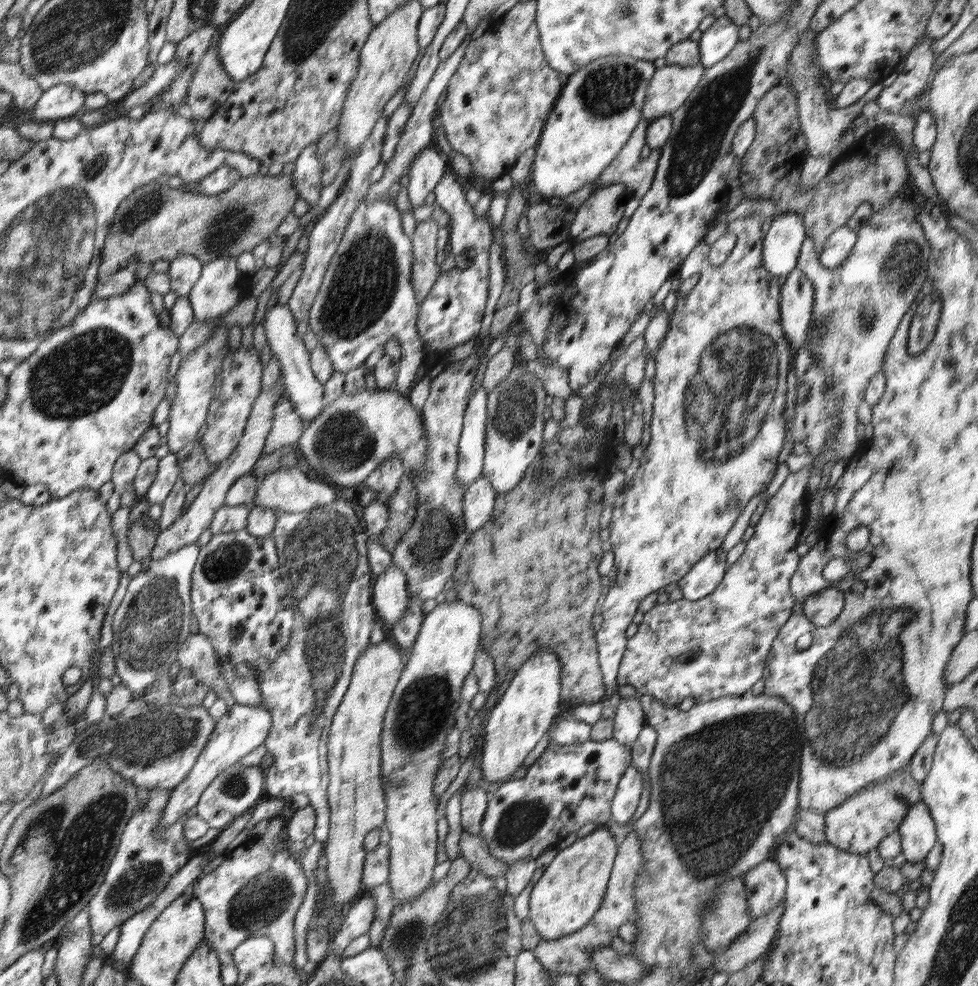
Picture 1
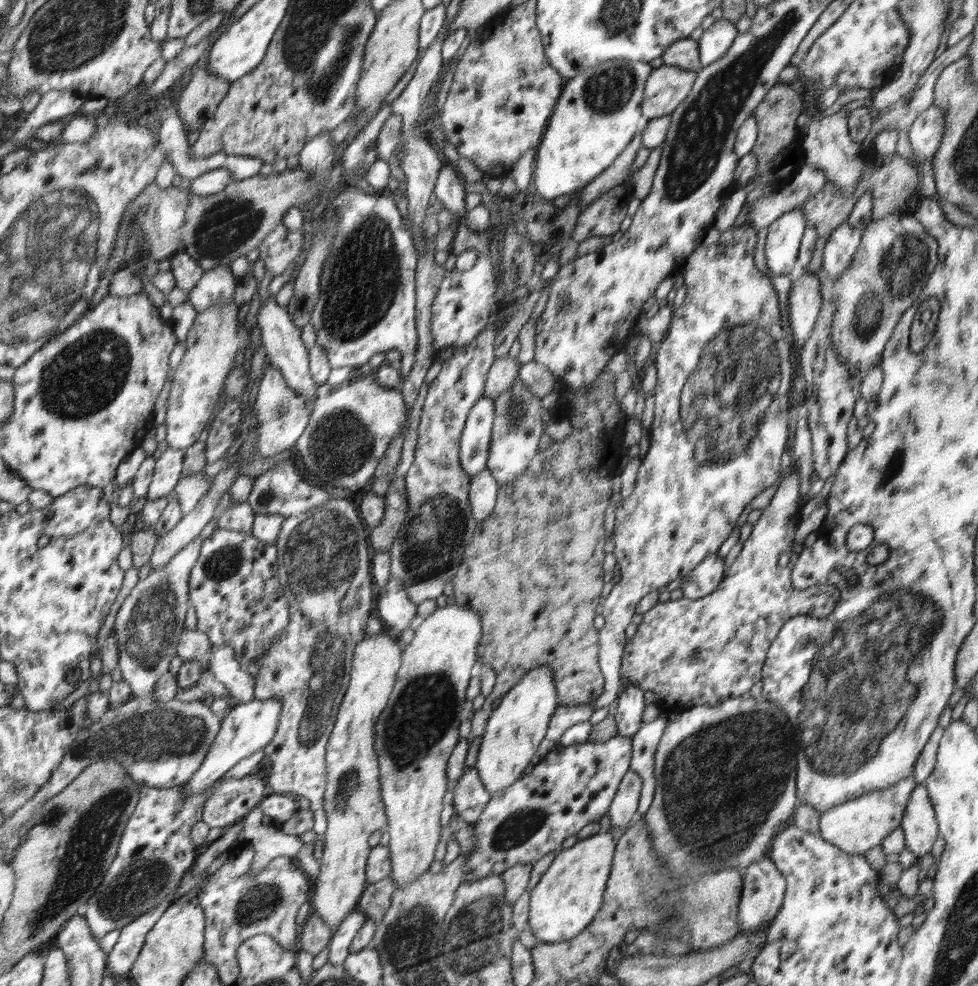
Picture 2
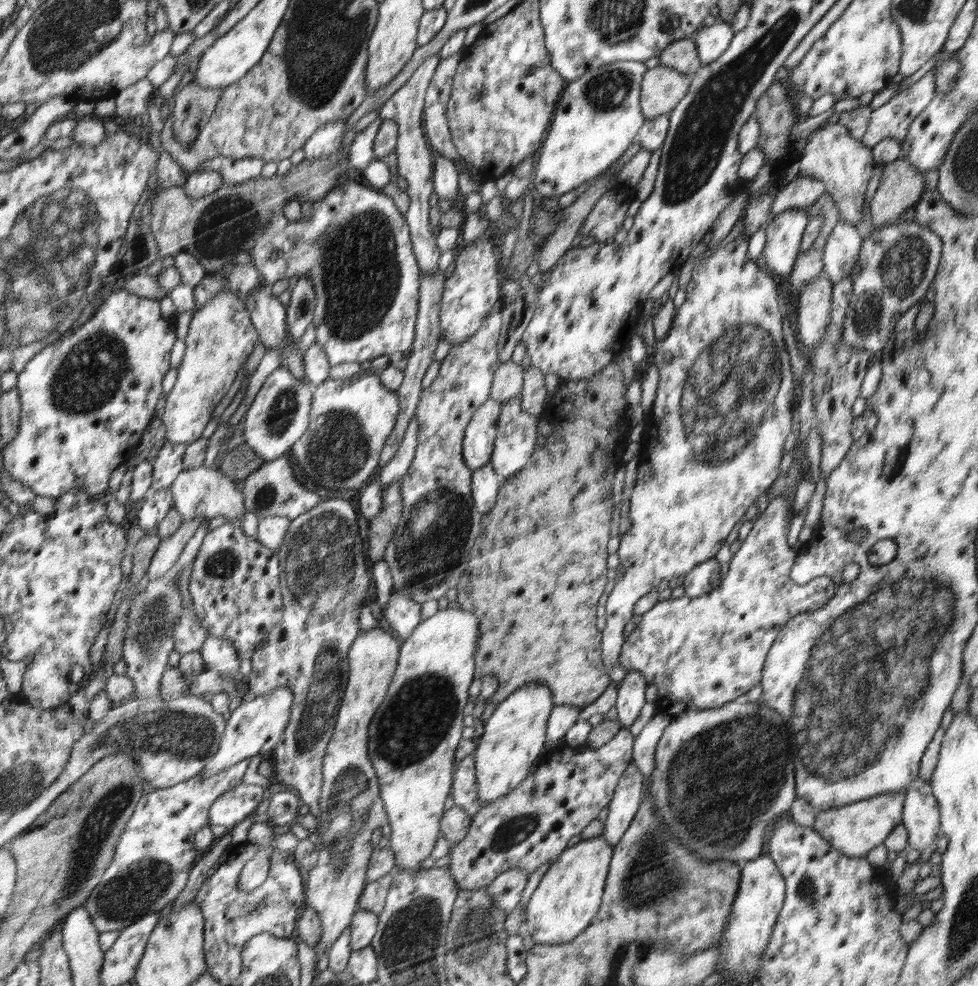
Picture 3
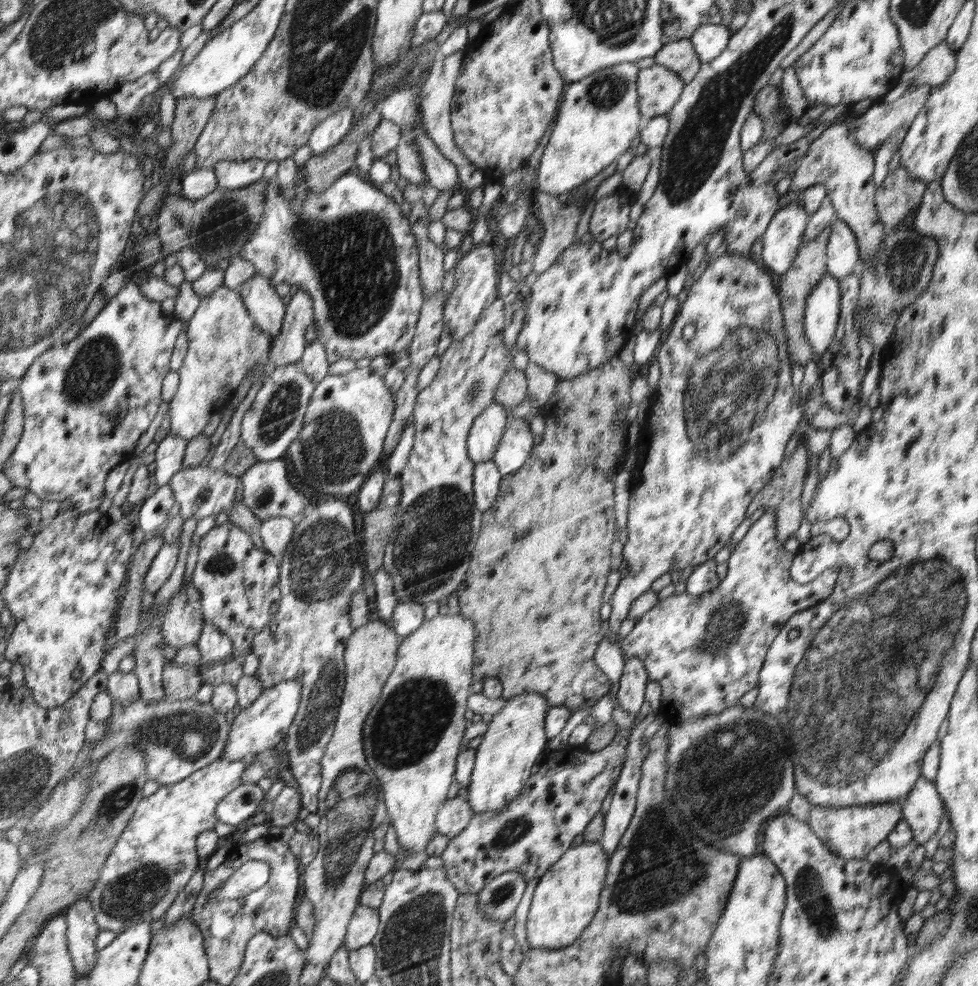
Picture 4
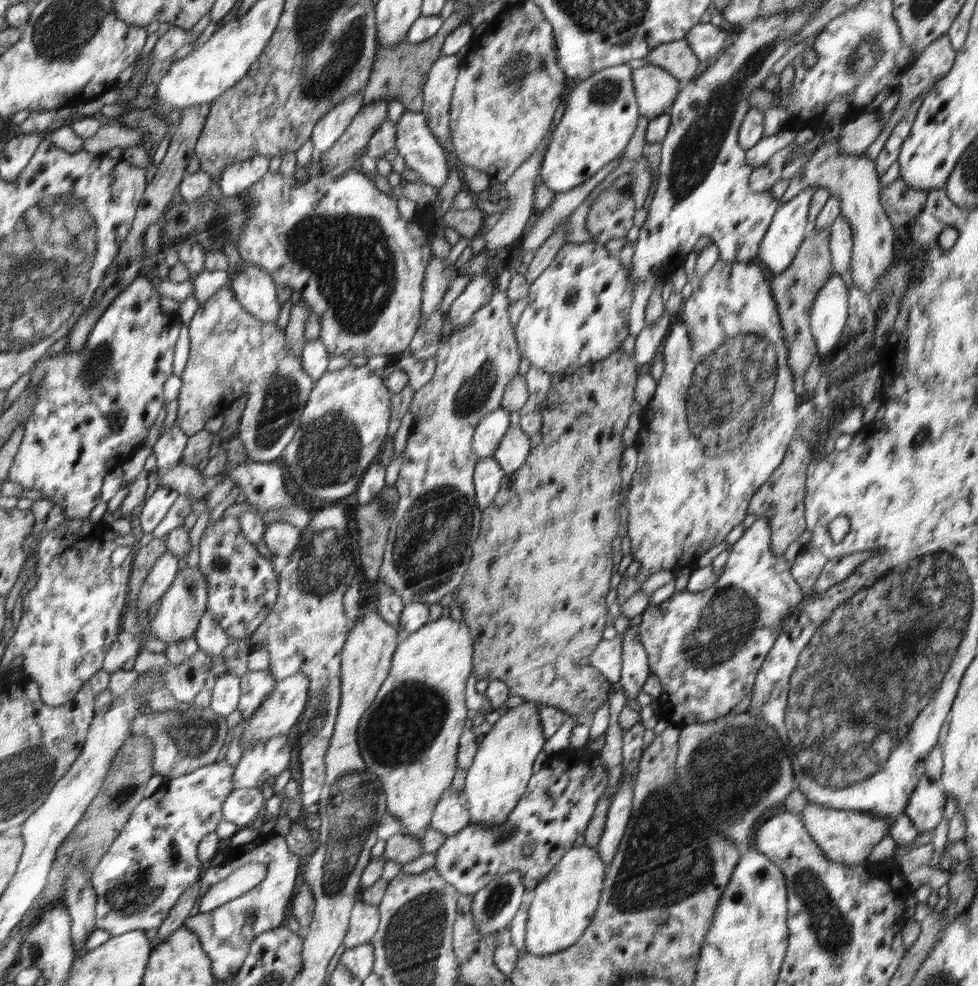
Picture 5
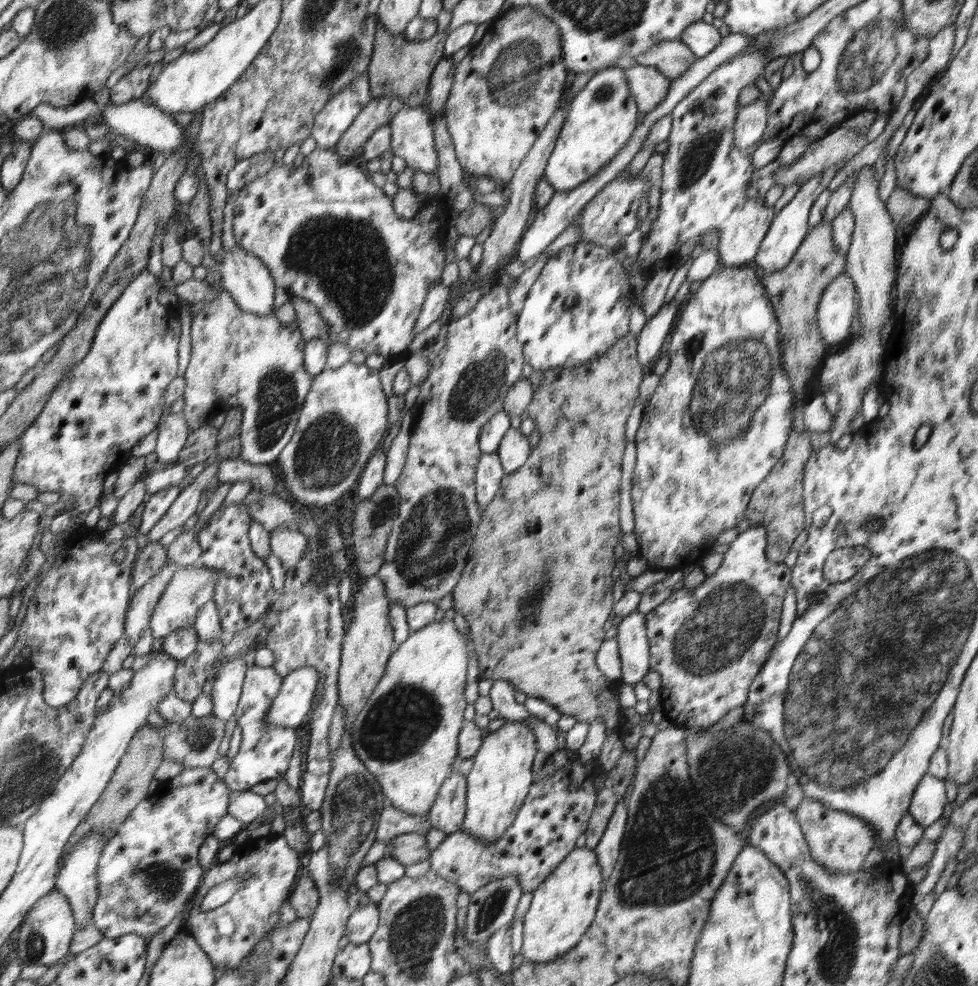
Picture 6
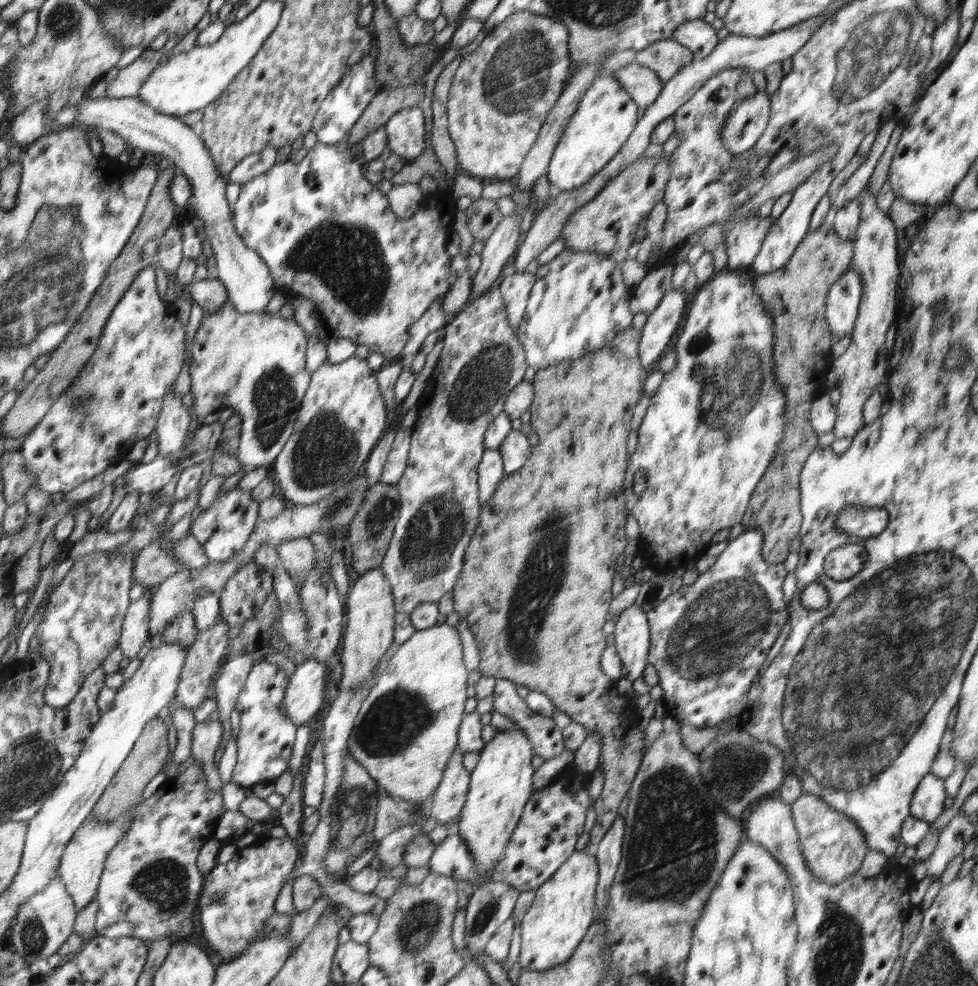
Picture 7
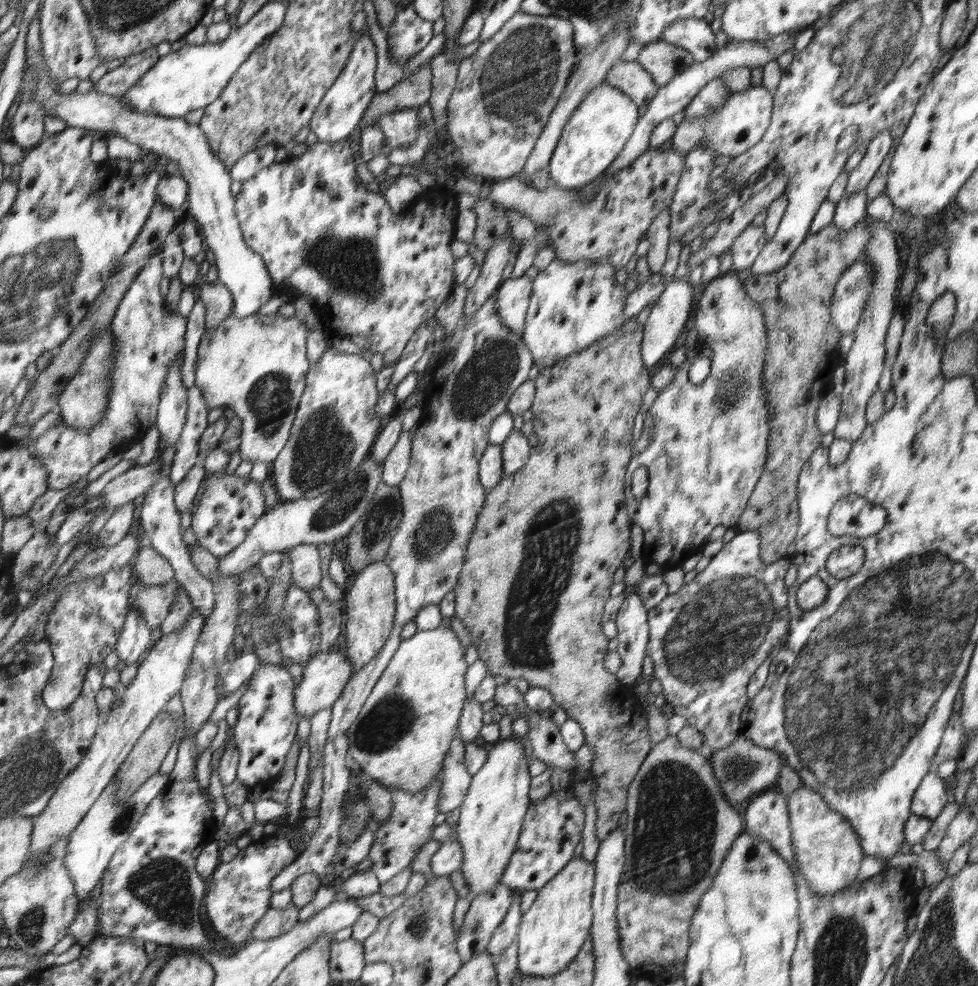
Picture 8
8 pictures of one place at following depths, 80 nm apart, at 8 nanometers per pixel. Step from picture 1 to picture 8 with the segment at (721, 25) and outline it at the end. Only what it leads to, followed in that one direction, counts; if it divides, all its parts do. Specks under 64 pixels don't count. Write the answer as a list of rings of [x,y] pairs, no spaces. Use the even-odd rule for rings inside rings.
[[[704,18],[676,20],[661,32],[660,41],[685,48],[696,62],[708,60],[714,55],[715,34]]]

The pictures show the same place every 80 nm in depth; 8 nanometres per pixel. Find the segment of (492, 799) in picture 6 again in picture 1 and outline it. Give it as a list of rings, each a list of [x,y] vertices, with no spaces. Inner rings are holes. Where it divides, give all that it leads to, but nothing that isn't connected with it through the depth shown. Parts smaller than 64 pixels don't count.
[[[550,649],[532,653],[512,680],[511,687],[495,704],[486,723],[481,758],[486,783],[510,780],[524,758],[551,727],[561,704],[560,669],[559,658]]]

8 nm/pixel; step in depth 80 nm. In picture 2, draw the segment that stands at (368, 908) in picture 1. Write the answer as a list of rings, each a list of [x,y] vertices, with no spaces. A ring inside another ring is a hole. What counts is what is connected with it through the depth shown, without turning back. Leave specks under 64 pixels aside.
[[[359,906],[347,916],[329,942],[328,963],[334,966],[343,964],[353,938],[359,933],[360,928],[364,926],[366,919],[367,915]]]

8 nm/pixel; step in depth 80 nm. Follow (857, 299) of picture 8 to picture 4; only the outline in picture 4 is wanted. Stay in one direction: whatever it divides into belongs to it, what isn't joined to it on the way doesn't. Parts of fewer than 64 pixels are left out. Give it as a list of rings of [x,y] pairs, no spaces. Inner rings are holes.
[[[828,274],[822,275],[806,297],[804,314],[804,335],[818,358],[836,336],[840,314],[839,281]]]

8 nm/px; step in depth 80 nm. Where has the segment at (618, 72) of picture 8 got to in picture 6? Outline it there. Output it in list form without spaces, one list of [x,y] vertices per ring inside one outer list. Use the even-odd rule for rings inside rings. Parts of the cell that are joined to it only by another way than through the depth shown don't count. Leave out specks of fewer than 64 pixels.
[[[638,64],[624,70],[624,78],[640,116],[652,112],[656,105],[660,105],[660,101],[664,101],[671,82],[656,68]]]

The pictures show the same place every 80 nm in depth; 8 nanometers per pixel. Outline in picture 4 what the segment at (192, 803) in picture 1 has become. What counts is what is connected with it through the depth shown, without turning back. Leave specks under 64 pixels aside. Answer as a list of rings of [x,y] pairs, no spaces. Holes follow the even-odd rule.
[[[294,680],[279,683],[276,687],[265,690],[256,702],[241,709],[238,715],[229,716],[231,728],[220,759],[242,761],[246,754],[258,754],[279,746],[298,714],[302,692],[303,682]]]

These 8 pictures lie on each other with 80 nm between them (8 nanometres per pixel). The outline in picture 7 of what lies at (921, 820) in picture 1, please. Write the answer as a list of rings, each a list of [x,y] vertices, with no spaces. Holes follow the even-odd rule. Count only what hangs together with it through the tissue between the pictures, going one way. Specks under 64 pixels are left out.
[[[932,773],[926,774],[914,791],[909,814],[918,820],[934,823],[944,811],[946,795],[944,780]]]

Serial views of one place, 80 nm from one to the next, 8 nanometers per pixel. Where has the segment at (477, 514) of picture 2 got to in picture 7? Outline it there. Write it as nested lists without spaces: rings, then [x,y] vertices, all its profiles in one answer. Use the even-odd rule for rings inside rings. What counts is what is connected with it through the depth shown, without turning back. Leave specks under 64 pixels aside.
[[[486,448],[477,466],[477,483],[480,506],[484,506],[505,477],[503,460],[499,449]]]

